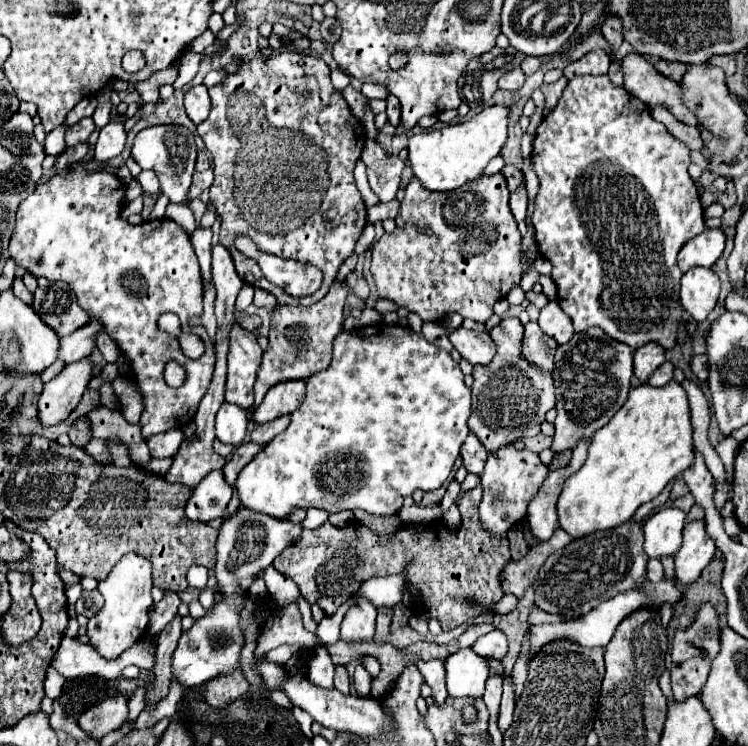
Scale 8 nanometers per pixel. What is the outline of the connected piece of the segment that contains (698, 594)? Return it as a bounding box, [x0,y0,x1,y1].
[673,558,727,616]

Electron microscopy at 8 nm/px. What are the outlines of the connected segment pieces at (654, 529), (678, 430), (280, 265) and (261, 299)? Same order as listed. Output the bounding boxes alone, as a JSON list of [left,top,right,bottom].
[[645,508,685,558],[557,380,695,538],[235,236,323,296],[253,288,277,307]]

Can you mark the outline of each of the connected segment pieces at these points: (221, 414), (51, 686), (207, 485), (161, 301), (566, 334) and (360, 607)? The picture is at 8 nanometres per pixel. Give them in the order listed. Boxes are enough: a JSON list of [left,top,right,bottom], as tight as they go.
[[215,402,247,446],[45,668,65,698],[185,470,233,522],[9,162,215,438],[539,300,573,344],[341,600,377,642]]

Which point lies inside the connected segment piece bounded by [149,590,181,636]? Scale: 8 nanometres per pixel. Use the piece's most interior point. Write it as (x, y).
(162, 612)

